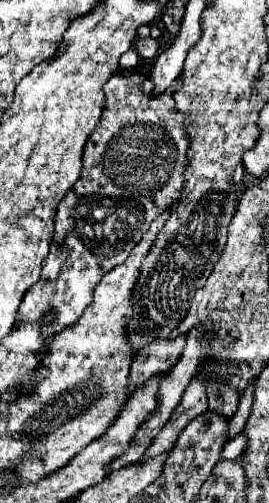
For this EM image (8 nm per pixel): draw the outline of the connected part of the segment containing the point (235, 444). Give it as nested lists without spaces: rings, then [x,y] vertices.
[[[239,434],[237,438],[229,440],[221,452],[221,460],[237,460],[241,458],[243,450],[245,450],[245,444],[247,444],[247,438],[243,434]]]

